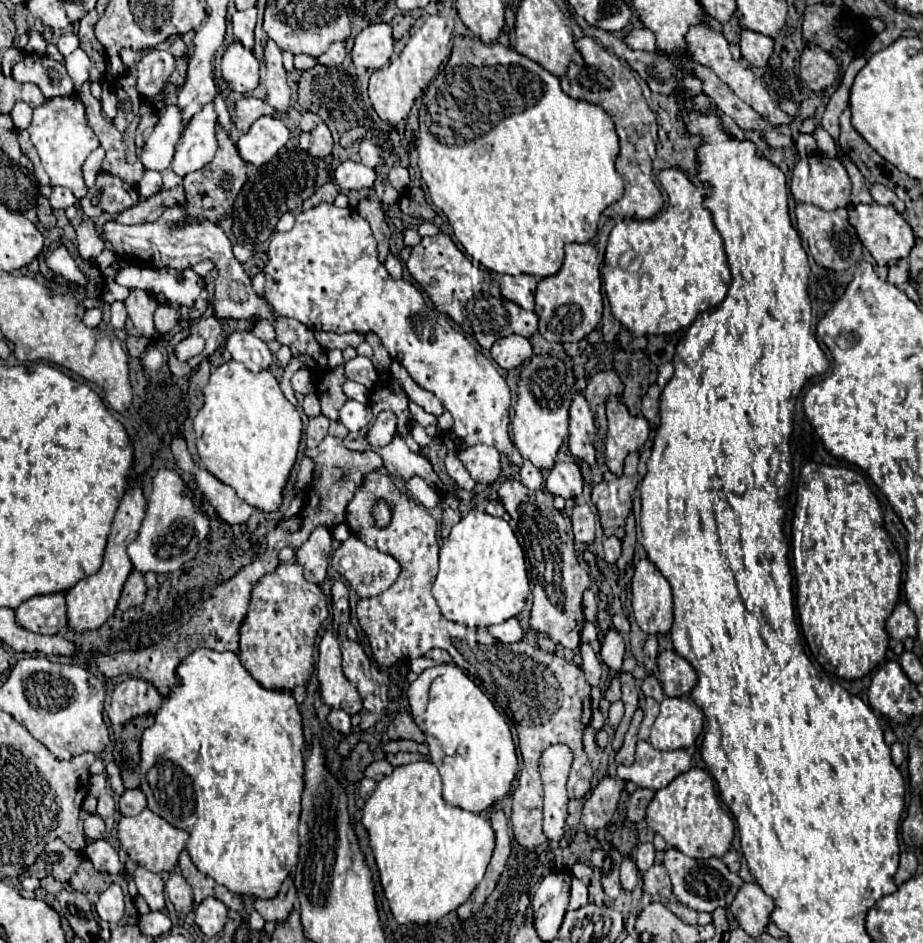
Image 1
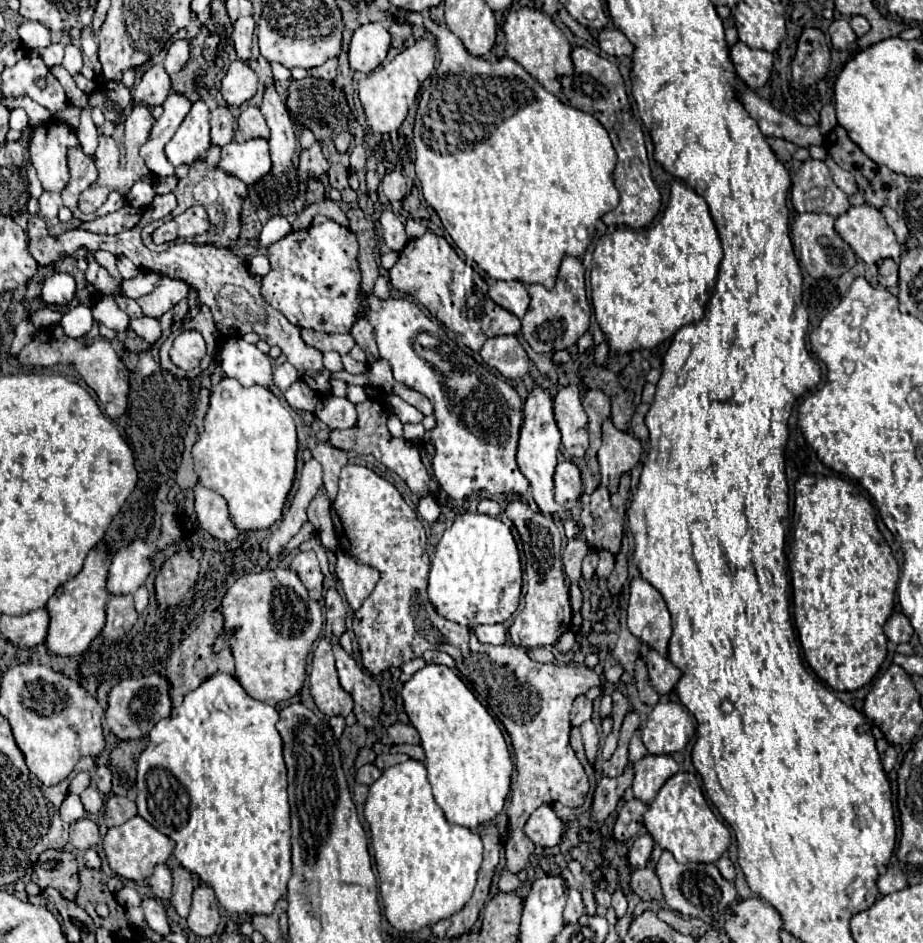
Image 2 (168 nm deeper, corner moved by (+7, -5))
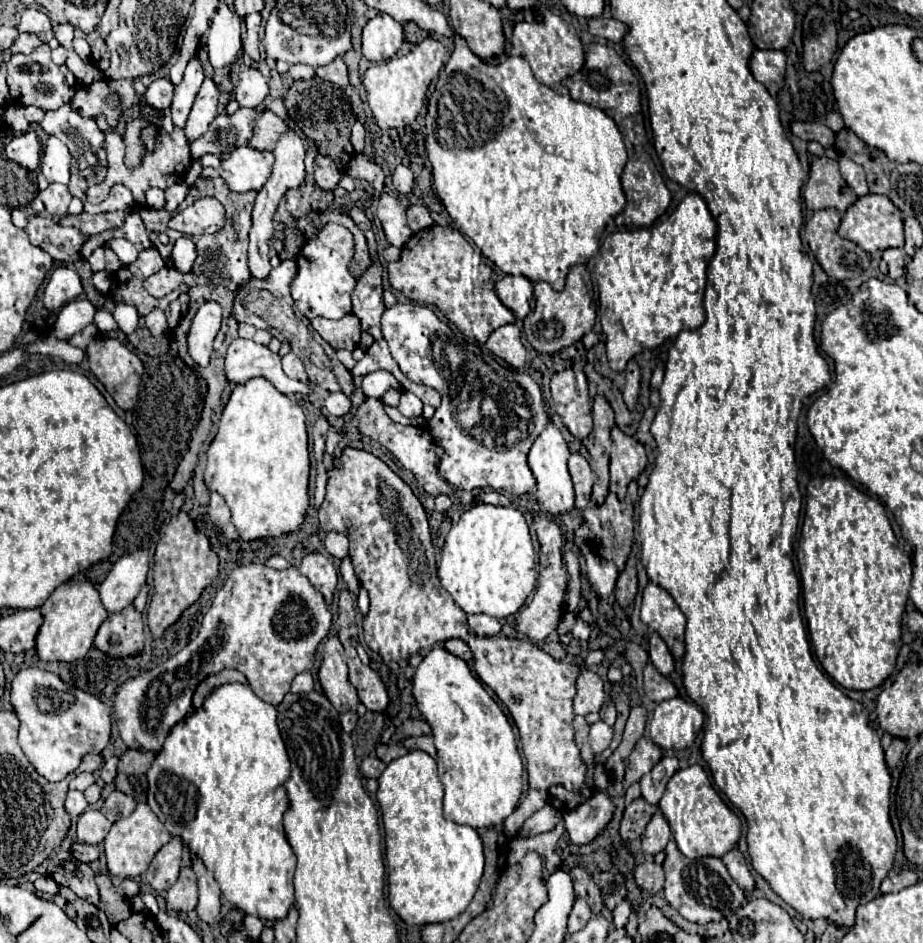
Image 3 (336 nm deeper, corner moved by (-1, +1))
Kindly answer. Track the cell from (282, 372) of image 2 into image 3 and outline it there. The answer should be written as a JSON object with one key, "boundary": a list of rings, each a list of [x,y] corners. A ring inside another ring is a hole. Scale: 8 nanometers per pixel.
{"boundary":[[[289,353],[283,357],[283,371],[293,377],[293,379],[299,379],[299,381],[307,381],[307,373],[303,369],[303,363],[301,359],[295,355],[295,353]]]}

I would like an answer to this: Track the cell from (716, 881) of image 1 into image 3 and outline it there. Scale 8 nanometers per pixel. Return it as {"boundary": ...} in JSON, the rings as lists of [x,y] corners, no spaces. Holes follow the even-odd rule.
{"boundary":[[[671,839],[665,847],[665,899],[667,903],[677,909],[685,919],[693,923],[709,923],[717,921],[721,917],[727,917],[731,911],[735,911],[745,901],[745,893],[739,889],[739,885],[733,881],[733,877],[727,873],[727,867],[719,857],[701,857],[701,859],[687,859],[683,853],[679,853],[675,841]]]}

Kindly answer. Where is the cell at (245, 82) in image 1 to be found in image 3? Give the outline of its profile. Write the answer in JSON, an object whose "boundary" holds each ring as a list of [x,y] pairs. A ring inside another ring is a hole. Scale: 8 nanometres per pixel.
{"boundary":[[[245,67],[239,75],[239,83],[235,87],[235,99],[241,107],[257,107],[269,93],[269,85],[259,69]]]}

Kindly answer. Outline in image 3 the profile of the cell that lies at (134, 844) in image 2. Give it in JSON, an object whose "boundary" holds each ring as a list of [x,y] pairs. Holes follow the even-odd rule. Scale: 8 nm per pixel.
{"boundary":[[[139,803],[137,809],[127,817],[113,823],[111,831],[105,837],[105,855],[107,855],[107,867],[111,875],[117,875],[121,879],[125,877],[139,877],[147,871],[147,865],[151,863],[151,857],[171,841],[169,831],[165,825],[155,817],[155,813],[149,809],[147,803]]]}

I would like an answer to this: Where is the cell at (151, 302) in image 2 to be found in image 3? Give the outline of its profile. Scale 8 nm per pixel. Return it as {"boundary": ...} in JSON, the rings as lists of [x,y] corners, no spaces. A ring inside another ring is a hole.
{"boundary":[[[155,247],[141,251],[135,263],[119,269],[115,273],[115,277],[111,275],[111,297],[115,295],[117,301],[121,299],[125,303],[135,305],[139,315],[143,315],[143,317],[149,315],[153,309],[165,311],[171,301],[175,301],[181,293],[187,293],[187,285],[181,285],[181,287],[173,289],[169,295],[165,295],[161,299],[155,299],[153,295],[149,295],[145,291],[143,281],[147,281],[157,271],[161,271],[165,265],[167,263],[163,261],[163,257],[159,255],[159,251]],[[113,279],[115,279],[115,287],[113,287]]]}

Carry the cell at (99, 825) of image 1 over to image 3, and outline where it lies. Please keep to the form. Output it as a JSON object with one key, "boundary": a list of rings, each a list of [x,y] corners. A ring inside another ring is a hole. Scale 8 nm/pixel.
{"boundary":[[[87,809],[85,813],[79,815],[77,837],[81,843],[97,845],[105,839],[109,829],[111,829],[111,823],[105,819],[105,815],[99,809]]]}

